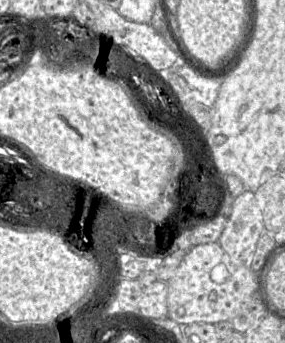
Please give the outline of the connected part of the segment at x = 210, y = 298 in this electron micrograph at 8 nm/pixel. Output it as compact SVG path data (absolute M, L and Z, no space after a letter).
M218 242L201 244L185 255L175 275L167 282L168 317L179 325L217 324L231 321L257 291L257 274L232 259Z

